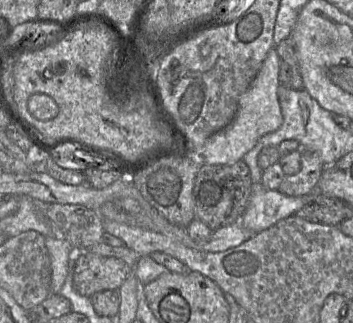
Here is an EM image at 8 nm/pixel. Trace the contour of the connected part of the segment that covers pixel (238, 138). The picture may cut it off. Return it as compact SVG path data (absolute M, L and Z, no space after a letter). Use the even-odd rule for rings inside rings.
M272 48L250 87L240 97L233 120L225 128L210 136L205 142L200 155L201 163L208 165L231 165L243 160L244 156L263 136L281 127L283 116L278 96L278 87L280 85L280 65L278 60L277 51L275 48Z

